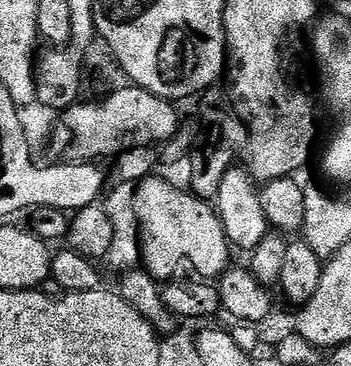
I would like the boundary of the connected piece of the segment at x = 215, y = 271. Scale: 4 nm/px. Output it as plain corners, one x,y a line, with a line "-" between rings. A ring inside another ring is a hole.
149,177
136,187
134,209
142,263
153,280
171,280
181,274
180,267
189,267
193,276
205,281
219,280
229,270
230,244
211,202
196,198
188,191
179,191
164,179

